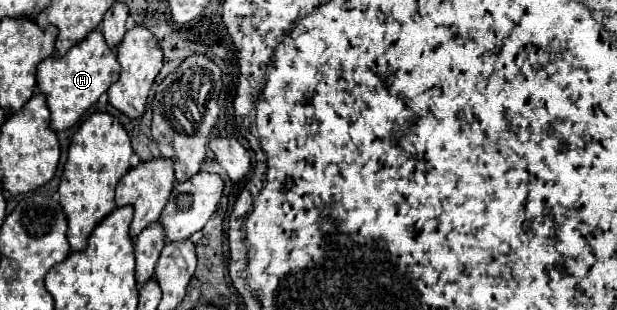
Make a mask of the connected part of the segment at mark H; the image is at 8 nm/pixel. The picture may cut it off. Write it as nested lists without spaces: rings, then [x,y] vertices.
[[[100,29],[90,31],[90,35],[78,41],[64,57],[52,55],[38,63],[38,89],[46,95],[46,105],[50,109],[54,131],[64,131],[72,127],[82,113],[98,101],[98,97],[114,83],[120,75],[120,63],[112,47],[108,47]]]

